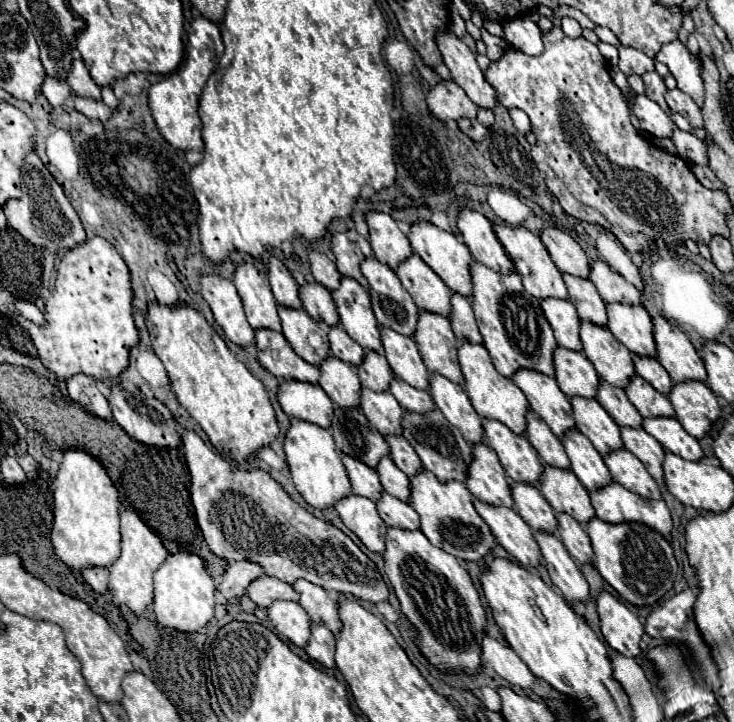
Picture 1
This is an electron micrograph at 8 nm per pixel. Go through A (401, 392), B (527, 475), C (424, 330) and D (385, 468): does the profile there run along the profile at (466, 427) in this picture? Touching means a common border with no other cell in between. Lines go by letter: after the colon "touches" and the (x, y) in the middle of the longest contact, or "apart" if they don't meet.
A: touches (432, 399)
B: touches (483, 430)
C: touches (447, 378)
D: apart

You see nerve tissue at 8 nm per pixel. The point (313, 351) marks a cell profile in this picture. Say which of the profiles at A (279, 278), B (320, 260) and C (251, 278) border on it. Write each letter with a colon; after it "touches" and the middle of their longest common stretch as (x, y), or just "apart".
A: touches (290, 308)
B: apart
C: touches (279, 318)

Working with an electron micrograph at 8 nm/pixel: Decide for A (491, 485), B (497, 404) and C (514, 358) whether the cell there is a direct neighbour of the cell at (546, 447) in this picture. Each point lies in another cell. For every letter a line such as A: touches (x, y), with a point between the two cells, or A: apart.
A: apart
B: touches (526, 422)
C: apart

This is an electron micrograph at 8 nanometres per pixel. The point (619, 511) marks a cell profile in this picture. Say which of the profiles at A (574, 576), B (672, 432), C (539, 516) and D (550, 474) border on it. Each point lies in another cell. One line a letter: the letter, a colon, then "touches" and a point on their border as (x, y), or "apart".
A: apart
B: apart
C: apart
D: touches (591, 503)

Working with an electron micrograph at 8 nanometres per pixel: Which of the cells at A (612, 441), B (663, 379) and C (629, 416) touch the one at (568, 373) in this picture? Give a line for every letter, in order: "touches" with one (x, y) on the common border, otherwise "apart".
A: touches (583, 396)
B: apart
C: touches (596, 388)

